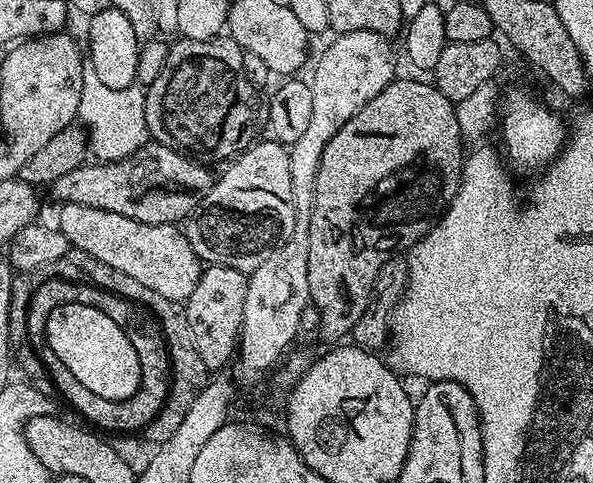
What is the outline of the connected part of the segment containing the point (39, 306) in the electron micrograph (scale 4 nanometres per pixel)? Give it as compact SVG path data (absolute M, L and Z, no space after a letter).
M47 280L37 283L36 292L28 304L28 338L33 345L42 345L45 337L41 331L41 322L45 322L49 318L49 314L53 314L53 310L57 310L57 306L65 306L69 302L81 302L81 306L97 306L97 310L101 310L101 314L109 314L109 318L113 318L113 322L117 322L117 326L121 326L121 330L125 330L125 334L129 338L129 342L133 342L133 346L137 350L137 358L141 362L141 382L138 390L129 398L106 400L93 394L93 390L85 390L85 386L81 386L81 382L77 382L77 378L73 378L73 374L69 374L69 370L63 365L61 358L57 358L57 354L53 354L53 350L49 347L40 347L38 356L47 368L47 373L54 384L54 391L58 395L59 392L63 395L64 402L80 416L80 418L78 417L80 421L86 422L104 433L135 432L138 428L139 431L146 429L147 424L153 422L165 406L171 389L171 356L167 353L167 340L163 337L163 327L156 320L151 309L144 308L135 300L118 296L104 288L97 288L93 284L75 280Z

